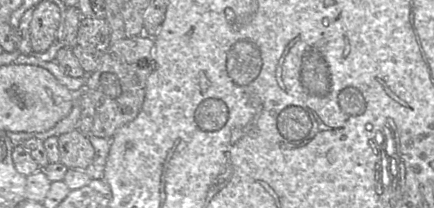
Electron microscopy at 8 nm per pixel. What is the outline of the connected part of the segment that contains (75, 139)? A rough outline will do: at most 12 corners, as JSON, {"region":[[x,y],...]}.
{"region":[[79,129],[58,137],[60,162],[91,170],[95,149]]}

